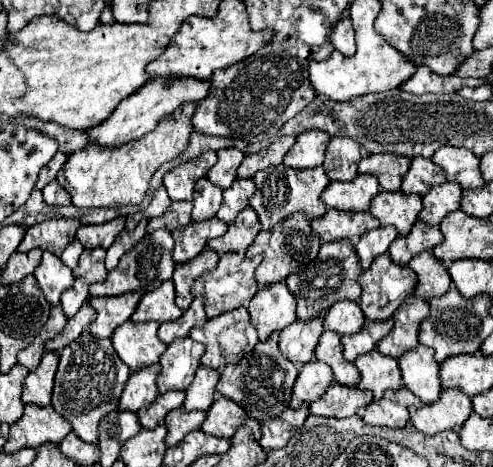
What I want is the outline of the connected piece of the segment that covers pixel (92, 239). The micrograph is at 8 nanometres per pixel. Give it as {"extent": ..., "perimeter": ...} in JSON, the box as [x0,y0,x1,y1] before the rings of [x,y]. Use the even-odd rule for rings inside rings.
{"extent":[77,216,125,248],"perimeter":[[[117,216],[105,224],[93,224],[93,226],[81,226],[77,232],[77,240],[83,244],[83,248],[109,248],[109,244],[115,242],[117,234],[123,230],[125,218]]]}

